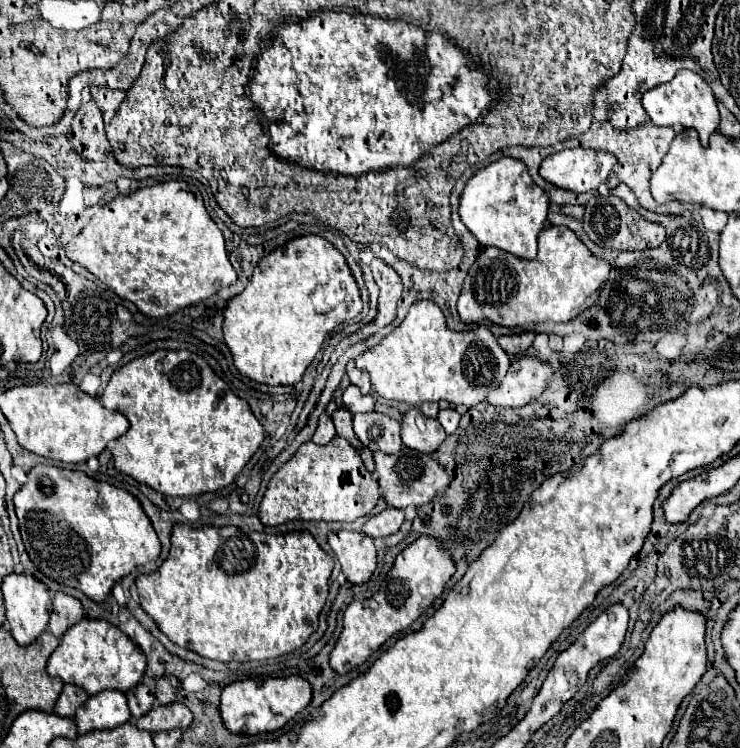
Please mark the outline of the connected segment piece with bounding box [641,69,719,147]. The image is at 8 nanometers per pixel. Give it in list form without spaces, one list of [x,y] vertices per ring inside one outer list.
[[[679,71],[669,83],[657,85],[655,89],[649,89],[643,95],[643,109],[651,117],[655,125],[681,125],[681,127],[691,127],[699,133],[701,145],[709,145],[709,135],[717,131],[719,125],[719,111],[717,111],[717,101],[713,97],[711,87],[693,71]]]

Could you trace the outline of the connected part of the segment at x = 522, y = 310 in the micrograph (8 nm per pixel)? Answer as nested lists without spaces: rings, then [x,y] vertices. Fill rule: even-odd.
[[[565,226],[545,227],[539,235],[535,259],[519,259],[497,247],[481,249],[465,277],[457,311],[465,323],[489,319],[497,325],[515,327],[527,323],[565,323],[597,303],[611,263],[595,257],[587,245]]]

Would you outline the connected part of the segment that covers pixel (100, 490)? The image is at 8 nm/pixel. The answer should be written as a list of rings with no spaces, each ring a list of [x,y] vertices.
[[[45,463],[35,465],[27,473],[27,477],[29,481],[13,497],[15,513],[19,519],[19,529],[25,549],[33,565],[49,579],[61,585],[75,587],[83,591],[89,599],[101,603],[121,577],[129,575],[135,567],[151,563],[159,557],[161,543],[153,529],[153,523],[143,511],[139,499],[133,497],[129,491],[109,485],[105,481],[91,479],[83,471],[61,469]]]

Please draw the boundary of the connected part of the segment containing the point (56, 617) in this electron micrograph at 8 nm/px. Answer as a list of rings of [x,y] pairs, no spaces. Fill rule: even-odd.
[[[55,593],[53,595],[53,613],[49,621],[49,631],[57,637],[61,637],[69,627],[79,623],[85,617],[83,605],[79,599],[65,595],[65,593]]]

